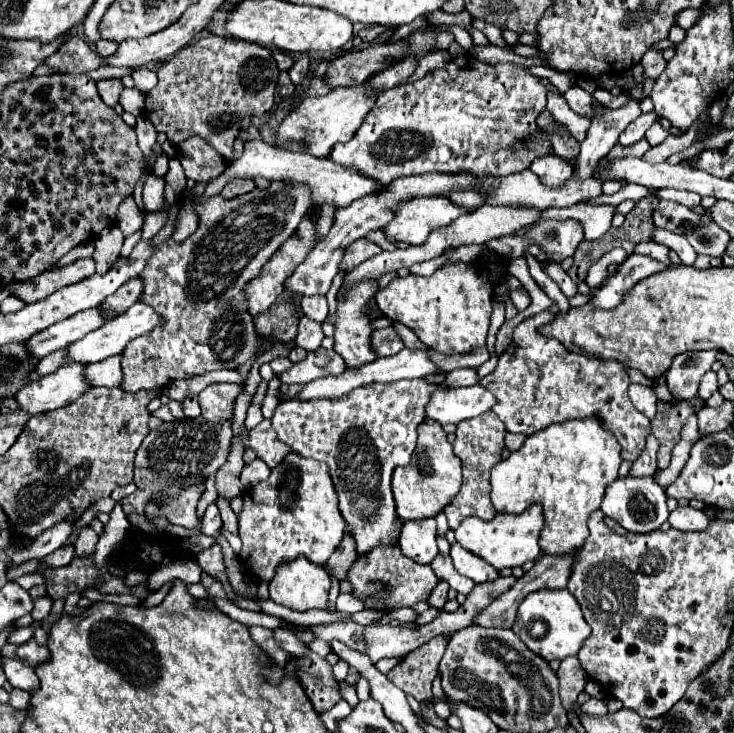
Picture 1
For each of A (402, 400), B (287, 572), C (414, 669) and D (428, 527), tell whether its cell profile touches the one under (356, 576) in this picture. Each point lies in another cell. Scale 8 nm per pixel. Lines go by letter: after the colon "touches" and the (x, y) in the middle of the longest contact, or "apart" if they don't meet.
A: touches (375, 549)
B: apart
C: apart
D: touches (409, 557)

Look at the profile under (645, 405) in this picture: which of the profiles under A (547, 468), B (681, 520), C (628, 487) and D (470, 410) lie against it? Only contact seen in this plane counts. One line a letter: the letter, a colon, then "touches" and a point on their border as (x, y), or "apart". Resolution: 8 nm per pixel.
A: apart
B: apart
C: apart
D: apart

